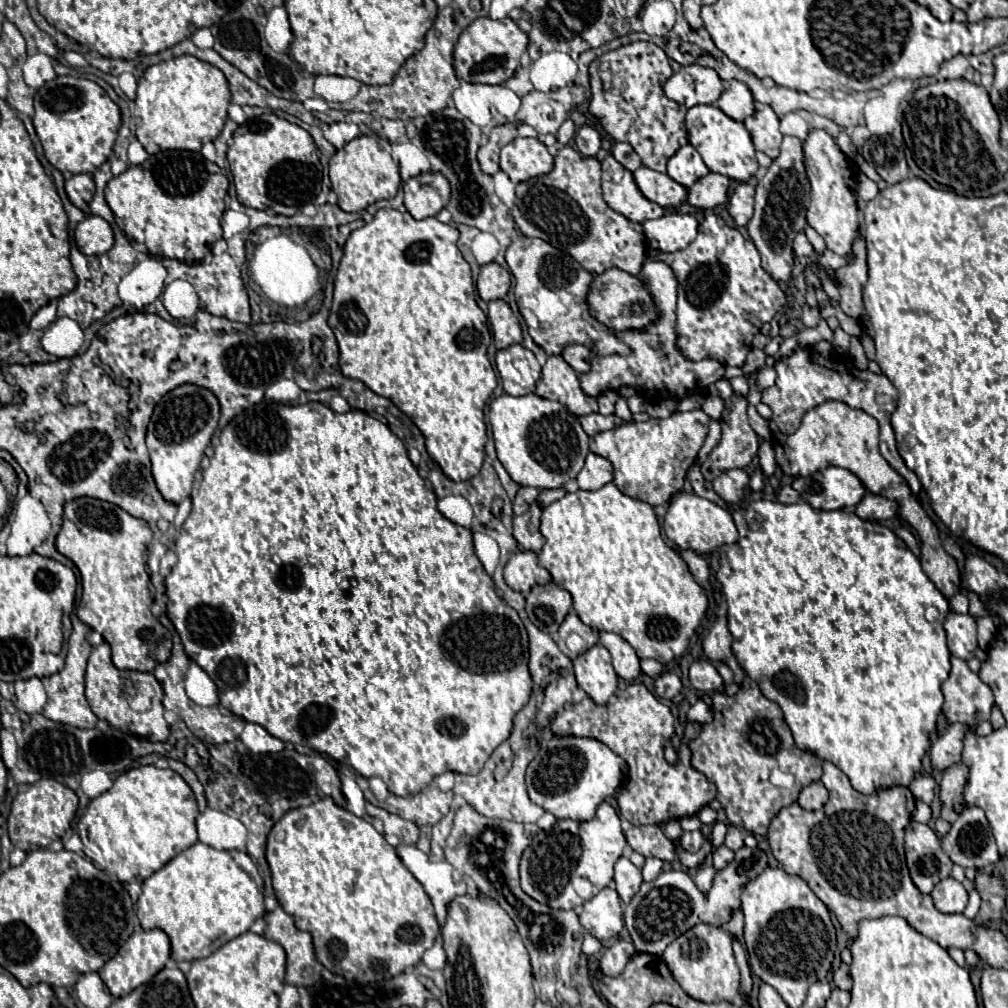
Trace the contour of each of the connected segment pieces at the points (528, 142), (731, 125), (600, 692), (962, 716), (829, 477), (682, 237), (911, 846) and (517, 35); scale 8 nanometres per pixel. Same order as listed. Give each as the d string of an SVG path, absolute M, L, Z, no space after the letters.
M516 137L500 153L500 169L512 179L512 183L522 183L532 177L552 171L552 155L540 139Z
M696 105L696 107L688 109L686 129L688 129L688 141L702 155L702 159L704 159L704 163L710 171L728 175L730 179L736 179L736 181L748 181L752 175L756 175L758 161L756 161L756 155L754 155L750 131L742 123L730 119L718 107Z
M600 643L574 659L574 673L578 685L598 705L604 705L618 687L618 675L612 667L610 653Z
M952 661L952 671L950 671L948 681L942 685L942 693L944 693L944 713L950 723L962 721L968 725L976 725L990 717L990 709L994 705L992 691L984 681L980 681L976 673L968 669L964 661Z
M826 467L826 473L818 471L812 477L796 477L792 487L814 509L826 511L856 507L866 495L862 481L842 467Z
M666 213L660 219L644 221L648 247L660 251L680 251L688 247L698 233L698 221L688 213Z
M910 821L906 827L906 863L914 885L922 893L930 893L940 879L950 875L954 865L942 851L934 829L918 821Z
M482 17L472 21L460 35L454 47L454 69L456 75L470 83L488 83L498 85L514 75L520 65L520 57L528 47L528 35L512 21L494 21L490 17Z

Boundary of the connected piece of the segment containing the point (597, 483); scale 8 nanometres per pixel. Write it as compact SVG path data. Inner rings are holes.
M588 453L586 457L586 463L584 463L584 469L580 469L576 481L580 485L580 489L586 489L586 491L596 491L600 489L602 485L610 483L612 481L612 463L596 453Z

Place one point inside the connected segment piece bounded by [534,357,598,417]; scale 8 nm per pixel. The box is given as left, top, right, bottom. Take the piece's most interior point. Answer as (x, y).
(559, 382)

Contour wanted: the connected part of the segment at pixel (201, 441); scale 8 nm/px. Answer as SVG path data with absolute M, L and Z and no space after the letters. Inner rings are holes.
M180 385L166 393L154 407L152 419L148 423L146 445L152 459L152 475L158 491L166 501L184 501L194 485L194 475L204 457L204 449L210 443L212 433L218 427L220 405L212 391L198 385Z

